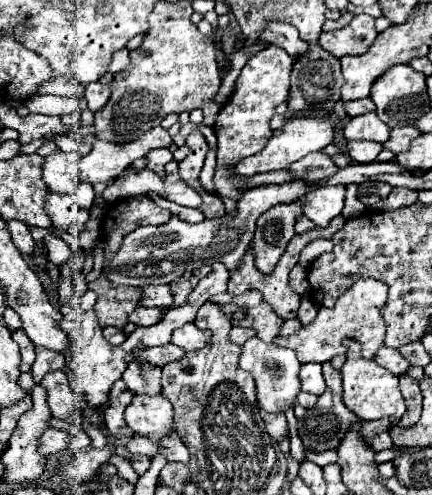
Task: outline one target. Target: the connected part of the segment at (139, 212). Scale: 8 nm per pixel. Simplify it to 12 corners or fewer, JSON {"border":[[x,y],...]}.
{"border":[[147,195],[109,209],[103,225],[105,259],[141,225],[163,225],[171,211]]}

